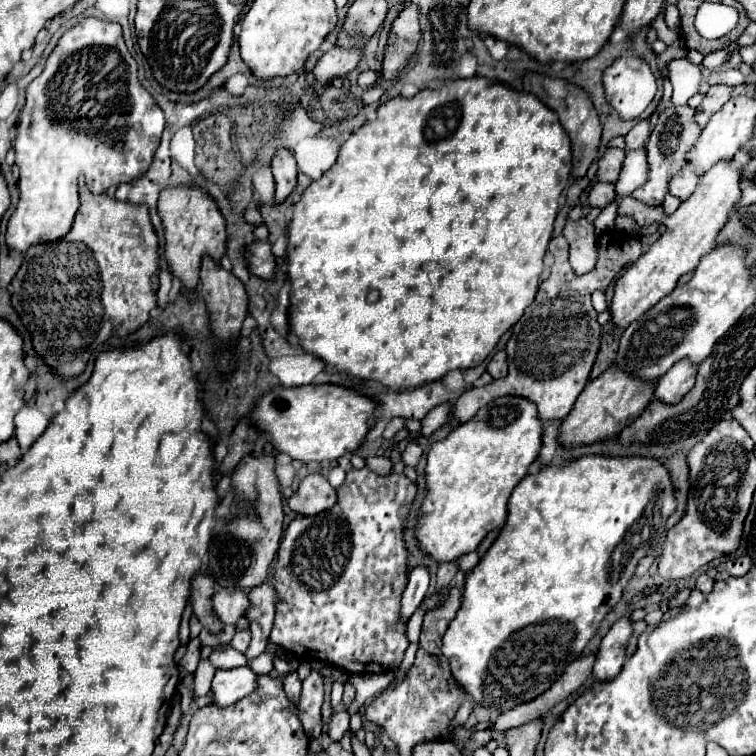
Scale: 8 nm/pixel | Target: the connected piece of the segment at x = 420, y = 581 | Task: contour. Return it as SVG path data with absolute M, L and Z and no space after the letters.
M419 566L409 574L409 584L407 584L407 588L403 592L403 600L401 600L401 616L405 617L409 609L411 609L411 613L416 610L418 604L423 602L427 588L429 588L429 572L425 566Z

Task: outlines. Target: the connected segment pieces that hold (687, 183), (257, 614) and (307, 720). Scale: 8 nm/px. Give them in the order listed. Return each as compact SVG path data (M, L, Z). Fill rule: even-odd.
M683 168L669 180L669 192L679 200L687 200L693 194L697 182L699 182L699 176L695 176L695 172L691 172L689 168Z
M271 578L261 584L259 588L251 588L249 592L249 610L245 618L249 620L249 632L251 632L251 642L245 652L247 660L257 658L269 640L269 632L273 626L273 616L275 616L275 590Z
M311 672L303 680L301 702L299 702L299 720L309 738L321 736L321 704L323 704L323 678L319 672Z

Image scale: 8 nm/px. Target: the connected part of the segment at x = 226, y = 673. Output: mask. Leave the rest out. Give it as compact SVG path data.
M249 666L231 670L217 670L211 682L211 702L219 708L227 708L255 690L257 674Z

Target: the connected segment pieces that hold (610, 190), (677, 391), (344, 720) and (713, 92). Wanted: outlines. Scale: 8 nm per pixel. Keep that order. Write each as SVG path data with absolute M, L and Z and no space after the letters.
M597 182L587 194L589 206L593 206L593 208L605 208L613 198L615 198L615 184L613 182Z
M679 360L665 376L661 376L655 384L653 398L663 404L677 404L683 400L683 396L695 386L697 366L693 366L689 360Z
M345 706L345 710L337 712L337 714L331 718L327 734L329 734L331 740L341 740L347 730L349 730L349 712L347 712L347 706Z
M711 86L705 92L701 106L695 110L695 122L699 124L699 128L703 128L709 122L709 118L731 98L731 90L733 88L729 86Z

